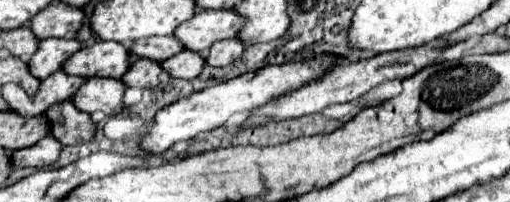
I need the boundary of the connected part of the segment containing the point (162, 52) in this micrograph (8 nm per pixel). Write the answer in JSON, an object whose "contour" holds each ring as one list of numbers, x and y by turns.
{"contour":[[169,35,169,37,147,37,147,39,141,39,141,41,133,41,129,45,129,53,135,55,135,57,147,57,151,61,165,61,167,57,175,55,183,51,181,43]]}

